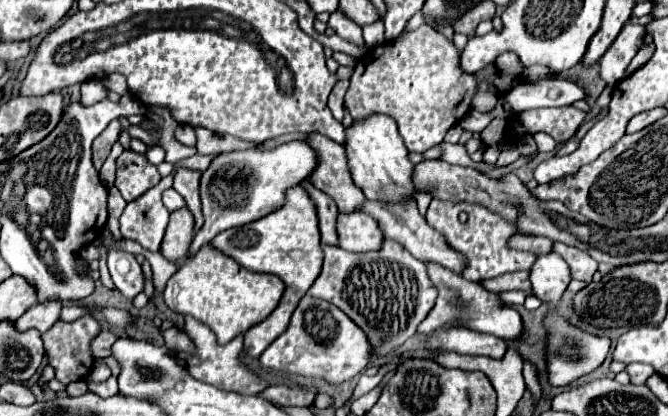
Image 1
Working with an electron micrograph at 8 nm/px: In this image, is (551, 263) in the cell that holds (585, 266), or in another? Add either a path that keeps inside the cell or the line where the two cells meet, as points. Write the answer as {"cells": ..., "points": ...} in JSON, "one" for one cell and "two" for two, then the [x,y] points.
{"cells":"two","points":[[553,251],[560,254],[560,256],[566,261],[566,264],[569,266],[570,269],[571,279]]}

